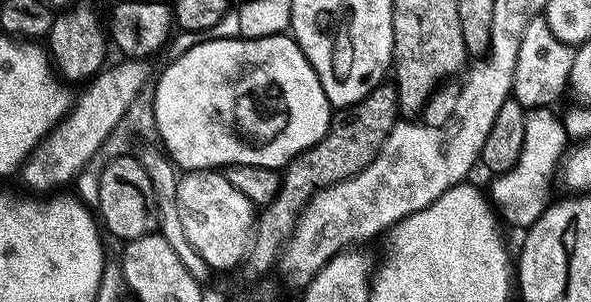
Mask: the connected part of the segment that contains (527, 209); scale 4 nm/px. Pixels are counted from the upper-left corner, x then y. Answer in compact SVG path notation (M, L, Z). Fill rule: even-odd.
M535 115L527 116L527 136L523 139L523 155L519 155L519 163L511 167L511 171L494 176L491 201L506 226L514 225L520 231L528 230L541 218L541 212L547 208L545 196L549 193L549 184L558 172L567 153L565 137L561 133L545 133L545 121Z

